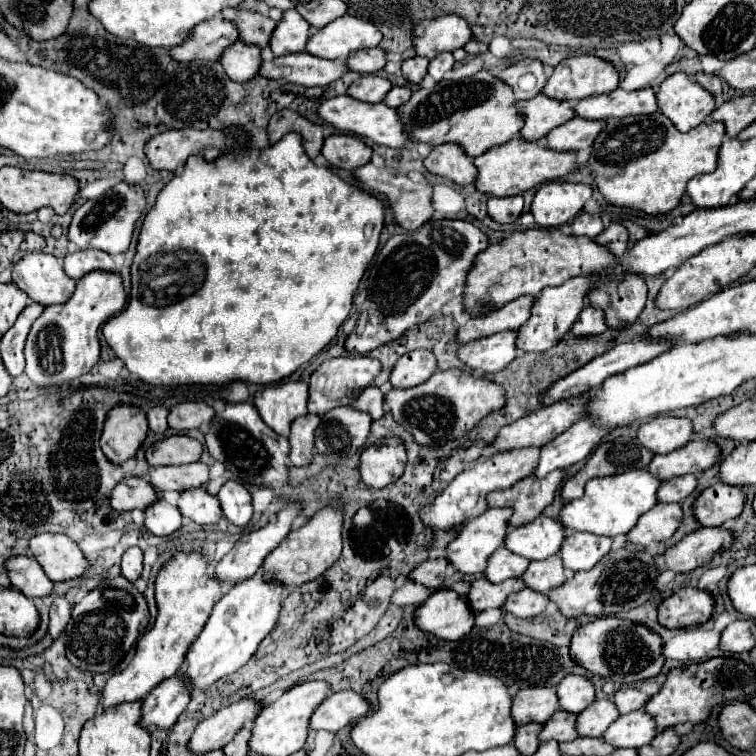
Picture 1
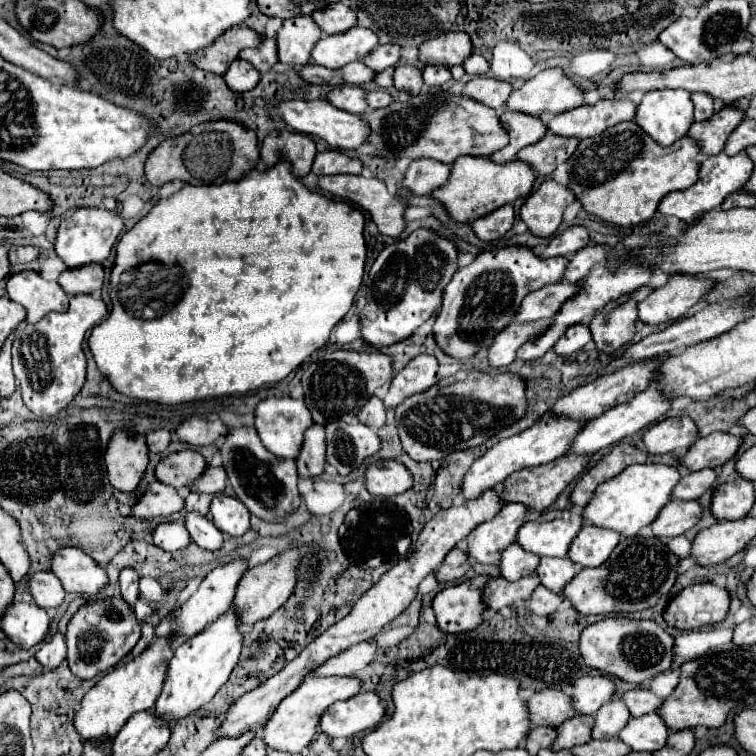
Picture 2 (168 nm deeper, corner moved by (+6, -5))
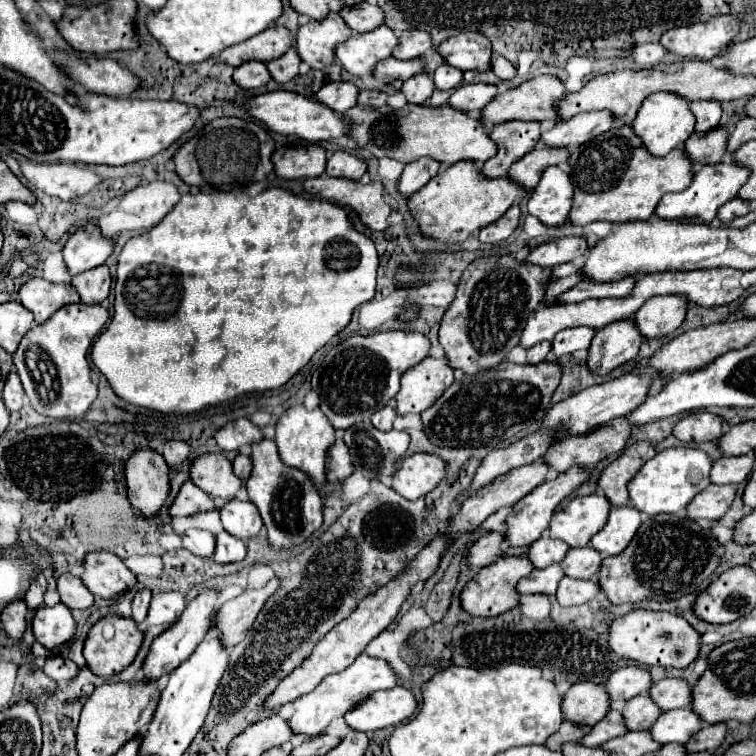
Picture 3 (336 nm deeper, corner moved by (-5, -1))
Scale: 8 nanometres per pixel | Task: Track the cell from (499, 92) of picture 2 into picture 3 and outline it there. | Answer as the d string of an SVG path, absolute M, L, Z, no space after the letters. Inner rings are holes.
M467 83L467 85L461 85L449 97L449 103L457 111L463 111L463 113L469 113L469 115L477 115L495 95L497 95L497 87L495 85Z

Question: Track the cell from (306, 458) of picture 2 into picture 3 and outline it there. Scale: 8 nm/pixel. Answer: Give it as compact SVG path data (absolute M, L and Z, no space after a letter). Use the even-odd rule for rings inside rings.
M337 441L331 447L331 455L327 455L327 481L343 481L353 473L353 461L343 441Z

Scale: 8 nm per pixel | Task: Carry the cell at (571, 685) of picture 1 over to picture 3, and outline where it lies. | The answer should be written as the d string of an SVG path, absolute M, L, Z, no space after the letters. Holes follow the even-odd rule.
M629 665L615 671L615 675L611 675L611 679L607 681L607 693L611 695L611 701L615 699L627 701L643 691L649 691L651 685L653 685L651 673L645 667Z

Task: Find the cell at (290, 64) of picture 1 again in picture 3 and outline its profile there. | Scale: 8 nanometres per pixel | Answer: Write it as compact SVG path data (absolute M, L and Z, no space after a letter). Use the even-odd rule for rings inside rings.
M389 57L383 63L379 63L379 67L375 67L375 77L383 83L393 83L397 79L405 81L419 73L425 73L425 65L421 57L411 59L411 61L399 61L395 57Z

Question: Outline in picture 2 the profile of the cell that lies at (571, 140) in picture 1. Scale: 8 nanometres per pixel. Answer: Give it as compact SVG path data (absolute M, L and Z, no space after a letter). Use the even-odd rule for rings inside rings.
M546 133L538 143L524 147L520 151L520 155L516 155L516 157L520 161L530 163L536 173L550 175L556 169L556 165L560 165L572 157L578 143L580 143L580 139Z

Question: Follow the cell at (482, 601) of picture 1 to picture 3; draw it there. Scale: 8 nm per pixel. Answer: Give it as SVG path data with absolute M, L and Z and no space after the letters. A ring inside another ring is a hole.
M551 565L545 569L533 569L531 575L523 577L517 585L521 595L529 593L543 593L543 595L555 595L559 581L565 577L561 565Z

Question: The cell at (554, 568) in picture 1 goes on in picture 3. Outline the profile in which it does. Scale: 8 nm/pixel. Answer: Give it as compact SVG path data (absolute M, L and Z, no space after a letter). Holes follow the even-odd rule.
M585 545L585 547L579 547L579 549L571 549L567 553L567 557L561 561L561 567L563 567L567 577L589 579L589 577L599 573L601 561L603 561L601 553L595 551L595 547Z

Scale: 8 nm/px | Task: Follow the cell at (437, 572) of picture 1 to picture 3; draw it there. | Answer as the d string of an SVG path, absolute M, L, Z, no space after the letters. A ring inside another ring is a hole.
M487 533L487 535L483 535L469 549L467 563L471 567L477 567L477 569L481 569L489 563L495 563L503 555L503 549L501 549L503 541L505 541L505 533Z

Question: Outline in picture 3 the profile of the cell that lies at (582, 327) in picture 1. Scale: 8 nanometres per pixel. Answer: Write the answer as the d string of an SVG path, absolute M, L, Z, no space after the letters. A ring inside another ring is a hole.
M571 327L567 331L559 331L551 341L551 353L559 359L563 353L573 353L579 349L589 349L595 331L591 327Z

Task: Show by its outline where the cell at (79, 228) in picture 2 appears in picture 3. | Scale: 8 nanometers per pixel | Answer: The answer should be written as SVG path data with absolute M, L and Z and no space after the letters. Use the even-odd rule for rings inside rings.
M87 225L73 233L63 249L63 259L71 275L79 275L105 263L113 251L113 241L105 239L95 225Z

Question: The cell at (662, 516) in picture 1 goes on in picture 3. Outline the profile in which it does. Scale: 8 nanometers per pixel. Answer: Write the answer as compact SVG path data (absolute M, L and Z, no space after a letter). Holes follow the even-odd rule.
M727 483L727 485L715 485L707 487L707 491L701 491L689 505L689 519L703 521L703 519L719 519L725 515L725 511L731 507L735 499L737 487Z

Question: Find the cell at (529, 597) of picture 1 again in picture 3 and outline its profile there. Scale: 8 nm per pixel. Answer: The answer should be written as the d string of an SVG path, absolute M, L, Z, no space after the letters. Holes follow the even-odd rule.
M563 577L559 583L559 591L557 591L557 601L565 607L571 605L581 605L591 601L597 593L601 591L599 579L571 579L571 577Z

